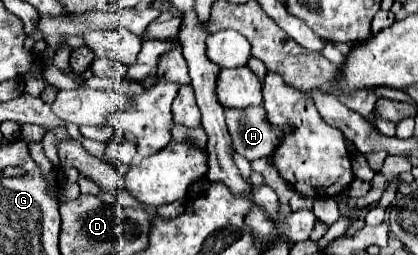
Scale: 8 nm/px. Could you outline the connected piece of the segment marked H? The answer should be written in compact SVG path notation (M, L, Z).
M264 105L248 109L224 109L226 127L232 135L232 149L248 161L268 157L284 137L282 127L272 125Z

